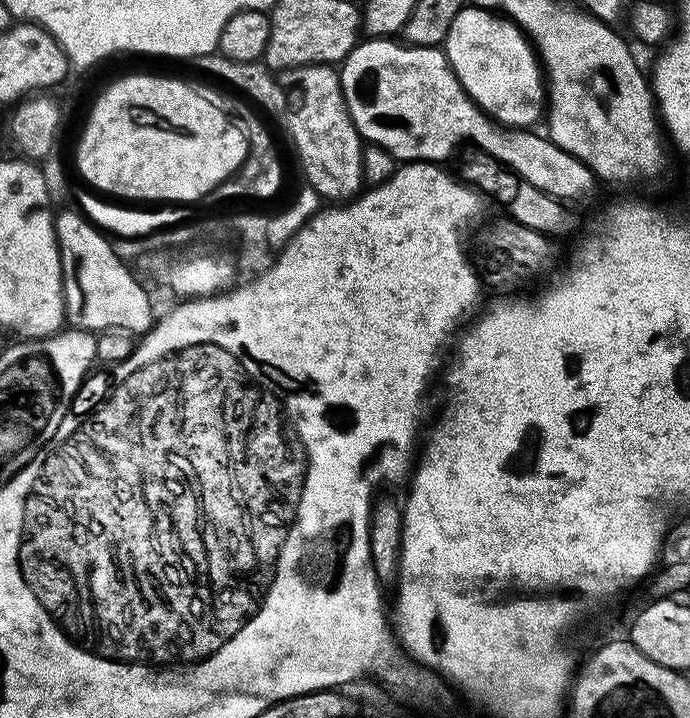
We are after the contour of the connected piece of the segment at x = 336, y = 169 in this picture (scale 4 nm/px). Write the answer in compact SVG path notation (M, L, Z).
M331 64L302 65L282 72L284 122L292 138L305 183L325 201L348 202L363 189L364 142L344 102L340 73Z

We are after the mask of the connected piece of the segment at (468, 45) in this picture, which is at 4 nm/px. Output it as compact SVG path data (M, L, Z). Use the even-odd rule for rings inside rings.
M466 6L454 18L450 34L442 45L452 73L459 78L466 94L497 124L531 129L546 108L546 81L542 65L517 24L495 11Z

